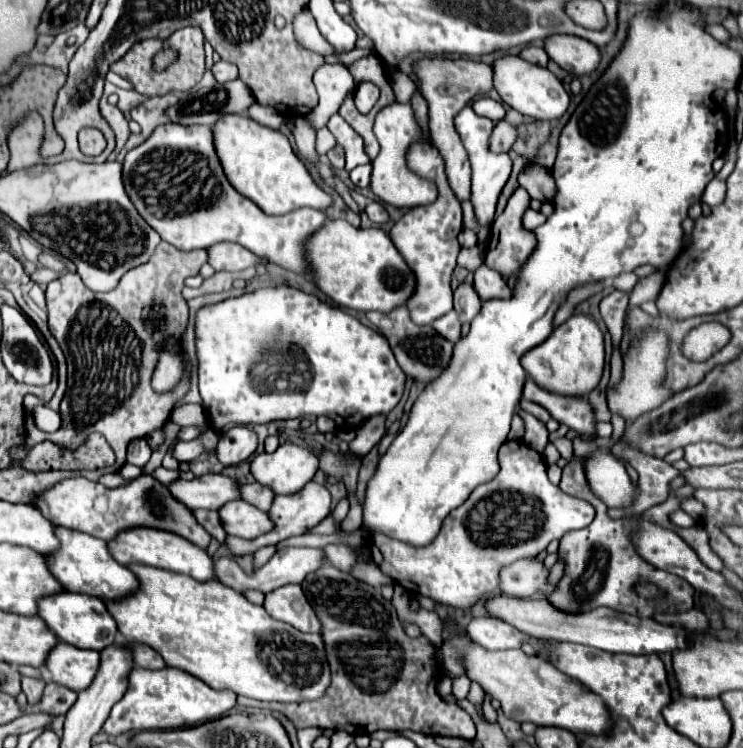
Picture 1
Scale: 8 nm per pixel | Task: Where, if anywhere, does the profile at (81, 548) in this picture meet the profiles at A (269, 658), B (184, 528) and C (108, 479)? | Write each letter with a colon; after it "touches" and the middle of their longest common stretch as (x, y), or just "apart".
A: touches (135, 590)
B: touches (81, 531)
C: apart

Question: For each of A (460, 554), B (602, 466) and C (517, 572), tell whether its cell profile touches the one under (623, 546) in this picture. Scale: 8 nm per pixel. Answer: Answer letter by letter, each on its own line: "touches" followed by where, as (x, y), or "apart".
A: touches (584, 500)
B: touches (590, 485)
C: touches (554, 591)

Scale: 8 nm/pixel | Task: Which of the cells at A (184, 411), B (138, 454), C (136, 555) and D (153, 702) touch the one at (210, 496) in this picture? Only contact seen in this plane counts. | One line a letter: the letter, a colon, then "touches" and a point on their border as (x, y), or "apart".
A: apart
B: apart
C: apart
D: apart

